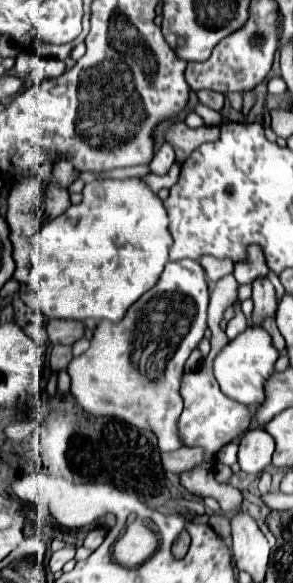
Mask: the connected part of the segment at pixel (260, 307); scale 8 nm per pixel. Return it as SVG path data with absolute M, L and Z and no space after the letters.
M256 278L252 282L252 300L254 300L254 324L258 326L266 316L274 316L276 312L276 292L272 282L264 278Z

